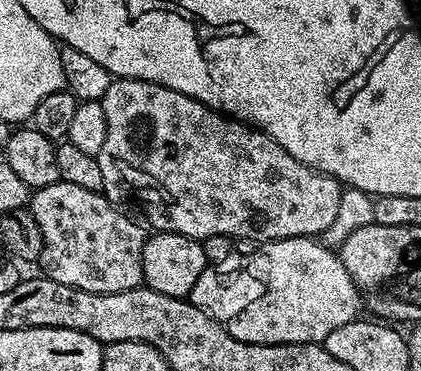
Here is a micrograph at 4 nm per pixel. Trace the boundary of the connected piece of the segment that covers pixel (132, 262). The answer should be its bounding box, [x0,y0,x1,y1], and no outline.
[29,180,144,293]

